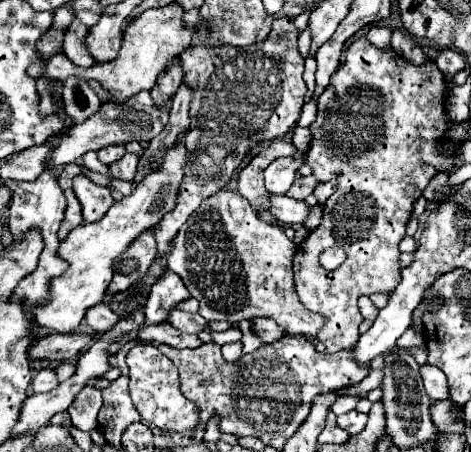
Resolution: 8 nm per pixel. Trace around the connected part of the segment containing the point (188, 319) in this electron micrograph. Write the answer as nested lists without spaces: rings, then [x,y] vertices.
[[[179,309],[171,311],[169,323],[183,333],[199,333],[201,329],[207,327],[207,321],[199,313],[185,313],[185,311],[179,311]]]

